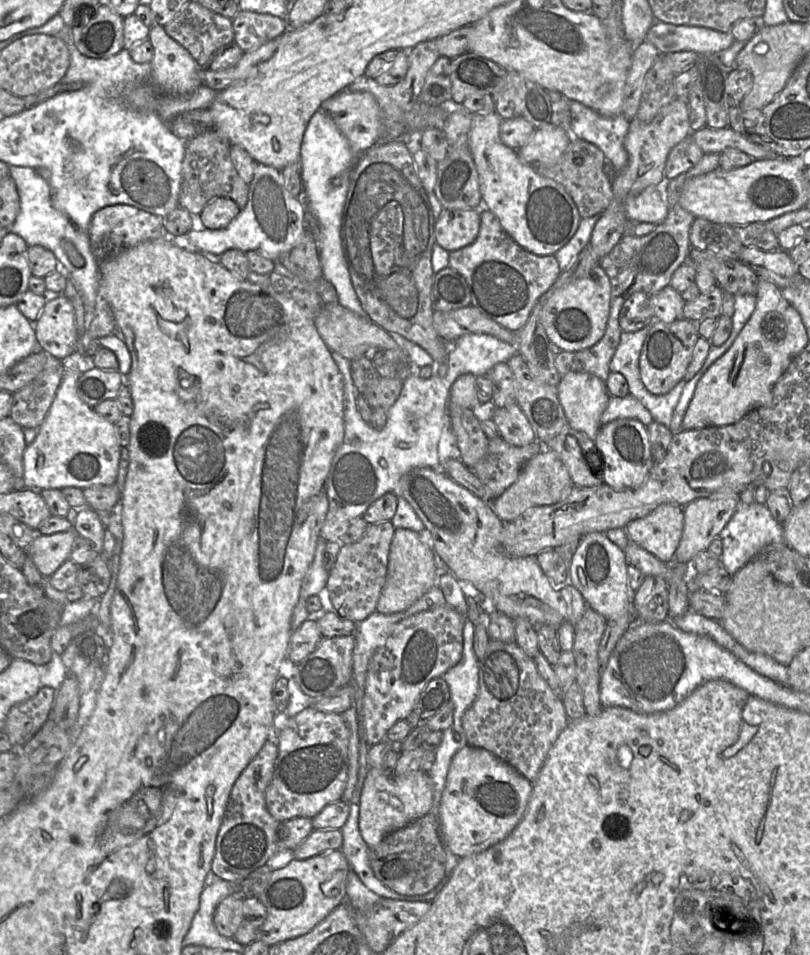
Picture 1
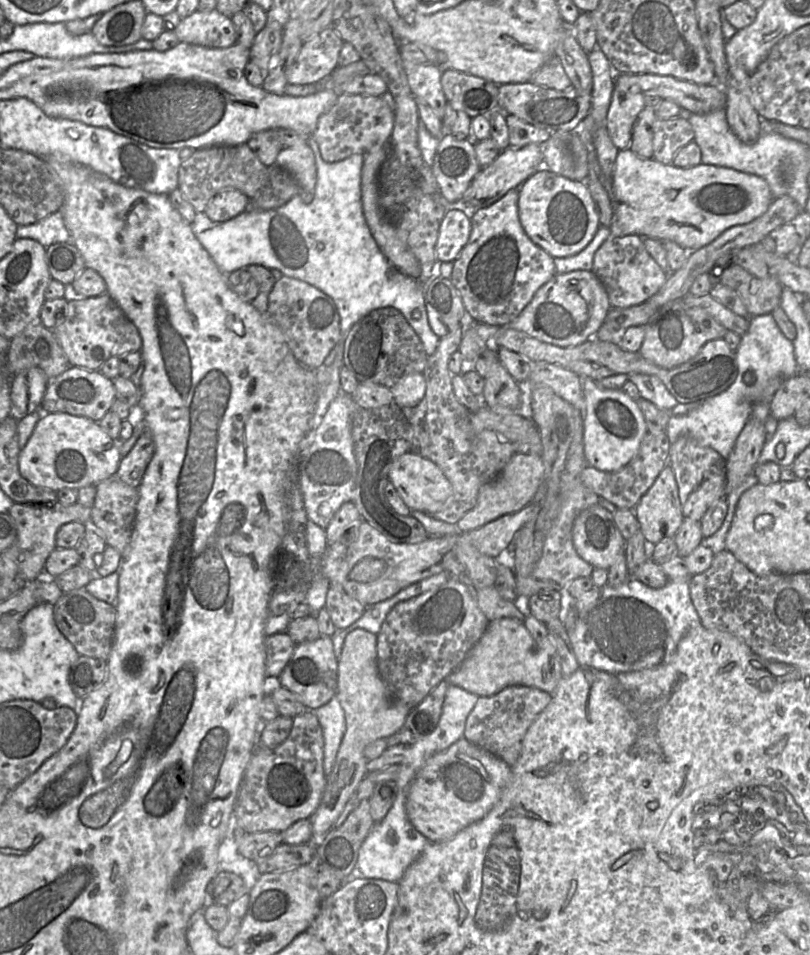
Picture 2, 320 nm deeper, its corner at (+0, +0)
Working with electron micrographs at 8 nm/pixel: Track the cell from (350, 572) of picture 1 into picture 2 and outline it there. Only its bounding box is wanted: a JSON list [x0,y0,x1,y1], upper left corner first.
[325,584,366,630]

